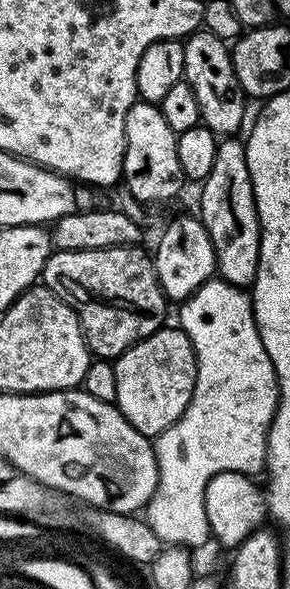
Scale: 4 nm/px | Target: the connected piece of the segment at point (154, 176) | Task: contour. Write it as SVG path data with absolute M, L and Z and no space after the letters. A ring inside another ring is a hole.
M136 100L124 120L126 151L122 161L122 178L138 202L170 202L182 190L184 179L180 156L176 156L178 135L168 128L161 109L155 103Z

